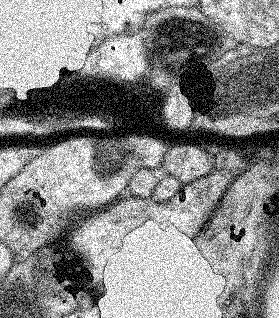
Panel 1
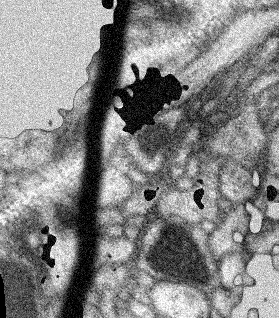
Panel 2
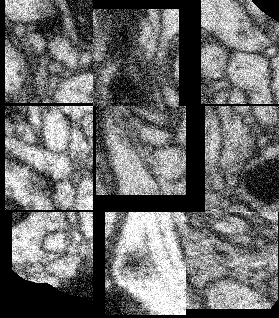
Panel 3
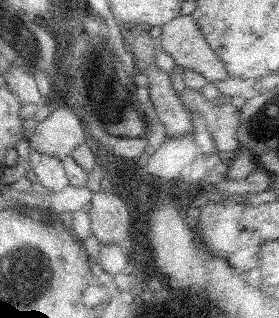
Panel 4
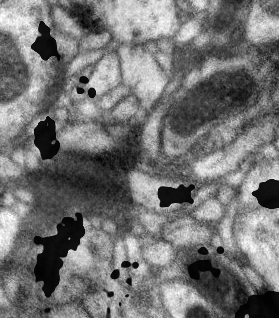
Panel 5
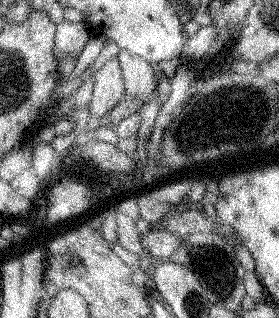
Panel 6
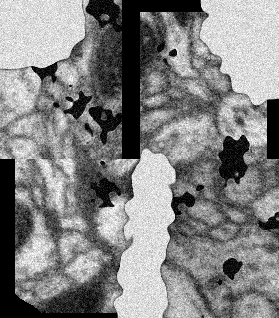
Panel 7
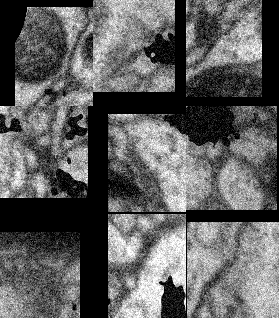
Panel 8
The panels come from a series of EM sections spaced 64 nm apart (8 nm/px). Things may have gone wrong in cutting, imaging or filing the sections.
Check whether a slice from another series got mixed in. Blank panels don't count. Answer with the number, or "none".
1

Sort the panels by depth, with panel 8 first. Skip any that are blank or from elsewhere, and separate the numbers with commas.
8, 7, 6, 5, 4, 3, 2

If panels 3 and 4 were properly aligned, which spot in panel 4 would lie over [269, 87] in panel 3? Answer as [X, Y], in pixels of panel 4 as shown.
[209, 47]

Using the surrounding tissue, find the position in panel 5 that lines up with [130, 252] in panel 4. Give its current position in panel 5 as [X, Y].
[47, 167]

